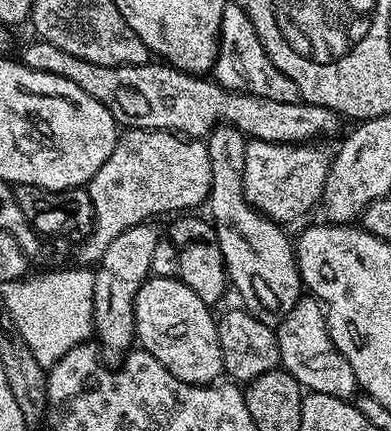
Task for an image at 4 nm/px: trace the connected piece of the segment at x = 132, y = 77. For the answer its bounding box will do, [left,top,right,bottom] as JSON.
[20,40,340,144]

